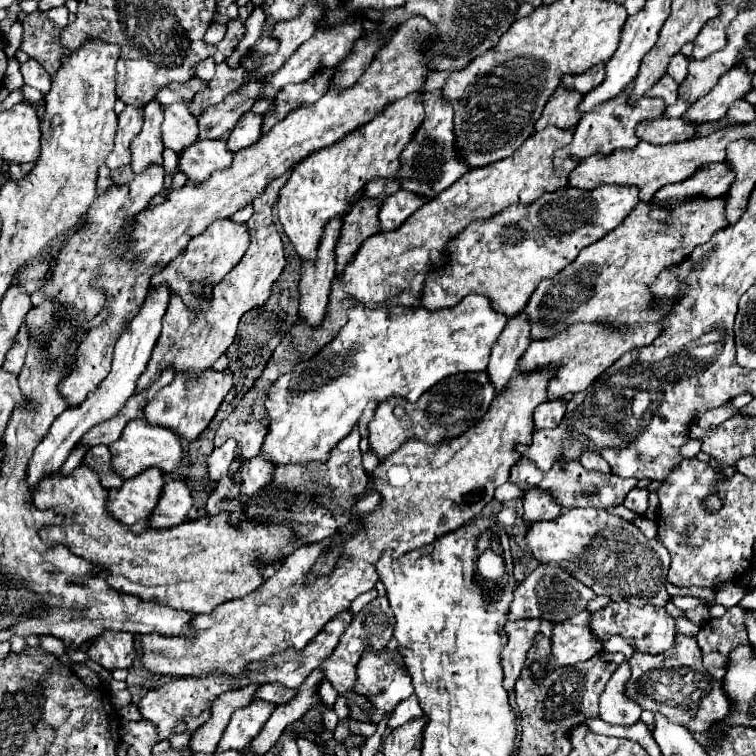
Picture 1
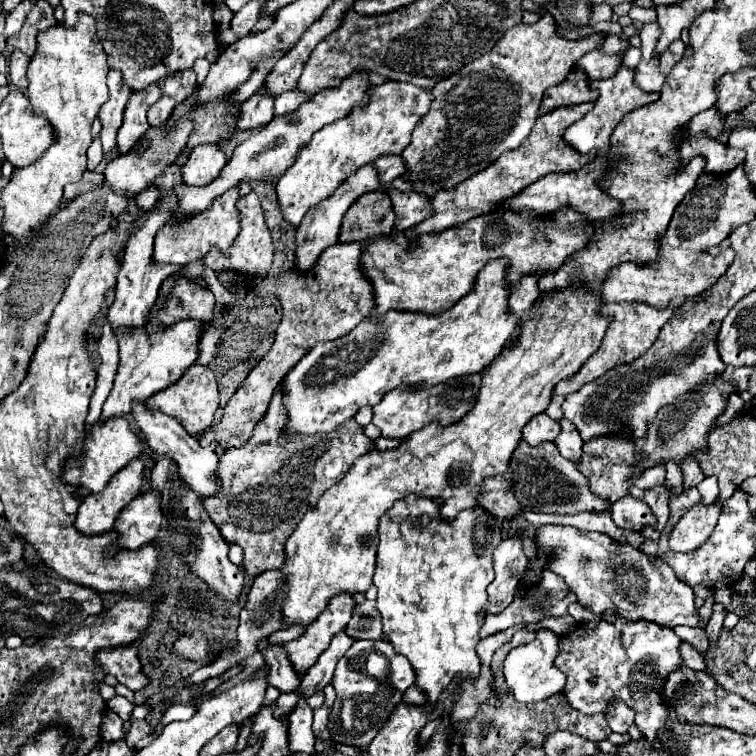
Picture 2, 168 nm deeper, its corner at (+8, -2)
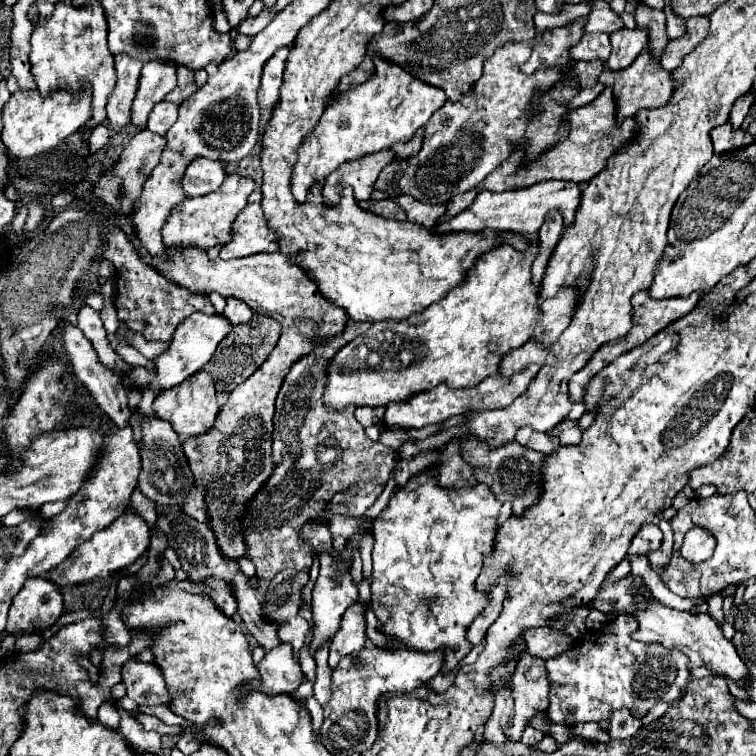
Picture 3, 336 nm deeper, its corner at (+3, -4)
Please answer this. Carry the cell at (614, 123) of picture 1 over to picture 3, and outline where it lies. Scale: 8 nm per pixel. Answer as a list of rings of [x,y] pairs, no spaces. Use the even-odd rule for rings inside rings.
[[[642,52],[626,70],[620,70],[620,72],[604,70],[600,74],[600,84],[610,88],[614,94],[616,126],[620,126],[624,122],[624,118],[630,118],[640,108],[664,106],[664,102],[668,102],[668,98],[672,96],[672,80],[668,78],[668,74],[670,72],[666,72],[658,62],[654,62],[654,58],[650,58],[650,52]]]

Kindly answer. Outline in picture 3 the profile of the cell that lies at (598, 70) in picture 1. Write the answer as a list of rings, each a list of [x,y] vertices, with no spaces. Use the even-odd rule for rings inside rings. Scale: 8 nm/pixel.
[[[622,28],[622,30],[616,30],[610,34],[610,42],[612,42],[612,54],[606,62],[606,68],[612,70],[612,72],[618,72],[618,70],[624,70],[628,68],[636,56],[646,48],[646,30],[628,30],[628,28]]]

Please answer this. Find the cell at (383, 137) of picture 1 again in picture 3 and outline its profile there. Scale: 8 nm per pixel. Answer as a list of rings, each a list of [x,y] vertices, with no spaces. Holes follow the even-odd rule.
[[[376,58],[376,76],[360,86],[354,86],[348,94],[338,96],[336,102],[322,114],[312,136],[304,142],[304,146],[300,146],[298,162],[290,180],[296,202],[304,204],[312,186],[328,178],[342,164],[376,154],[396,142],[404,144],[412,140],[418,128],[422,128],[446,100],[444,90],[424,84],[398,66]]]

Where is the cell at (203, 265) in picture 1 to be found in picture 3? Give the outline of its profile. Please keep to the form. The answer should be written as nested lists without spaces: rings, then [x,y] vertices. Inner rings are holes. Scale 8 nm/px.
[[[228,174],[226,182],[212,194],[186,198],[176,210],[172,210],[168,222],[162,230],[162,240],[166,248],[174,248],[178,252],[186,248],[200,248],[208,250],[212,246],[224,246],[232,238],[232,222],[236,220],[238,212],[248,204],[248,196],[254,190],[254,182],[250,178],[242,178],[238,174]]]

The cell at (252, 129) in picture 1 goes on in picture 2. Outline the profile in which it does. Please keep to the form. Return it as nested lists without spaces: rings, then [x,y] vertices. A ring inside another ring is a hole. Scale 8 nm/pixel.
[[[257,90],[253,96],[249,96],[241,104],[241,118],[239,118],[239,130],[259,128],[273,120],[273,96],[265,90]]]

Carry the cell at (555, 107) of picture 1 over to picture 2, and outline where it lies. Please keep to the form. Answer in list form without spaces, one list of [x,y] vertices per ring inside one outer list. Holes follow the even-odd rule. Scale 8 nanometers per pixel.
[[[573,68],[569,72],[569,76],[557,84],[557,86],[551,86],[547,92],[545,92],[545,98],[541,102],[541,114],[547,114],[559,106],[571,106],[571,104],[581,104],[581,102],[595,102],[595,96],[597,92],[591,90],[589,86],[589,78],[579,70],[579,68]]]

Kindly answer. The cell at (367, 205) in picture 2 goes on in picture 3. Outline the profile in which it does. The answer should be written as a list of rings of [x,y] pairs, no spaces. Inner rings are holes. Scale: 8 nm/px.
[[[366,200],[366,202],[360,202],[362,208],[368,208],[370,212],[376,212],[380,216],[388,216],[388,218],[394,218],[394,220],[406,220],[406,214],[400,210],[400,206],[394,202],[394,200]]]

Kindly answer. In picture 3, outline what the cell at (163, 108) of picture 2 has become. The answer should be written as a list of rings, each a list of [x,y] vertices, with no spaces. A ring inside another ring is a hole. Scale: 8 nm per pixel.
[[[158,102],[152,112],[150,112],[150,118],[148,118],[148,130],[154,132],[154,134],[160,134],[164,136],[168,132],[168,128],[176,122],[176,116],[178,116],[178,106],[172,104],[172,102]]]

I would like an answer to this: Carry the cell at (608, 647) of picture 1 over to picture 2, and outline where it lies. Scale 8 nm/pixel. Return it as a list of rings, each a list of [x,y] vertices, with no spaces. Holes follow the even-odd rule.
[[[619,702],[619,704],[615,704],[615,706],[607,712],[609,728],[611,728],[613,732],[617,732],[617,734],[627,734],[629,726],[633,724],[633,716],[635,716],[633,710],[631,710],[627,704]]]

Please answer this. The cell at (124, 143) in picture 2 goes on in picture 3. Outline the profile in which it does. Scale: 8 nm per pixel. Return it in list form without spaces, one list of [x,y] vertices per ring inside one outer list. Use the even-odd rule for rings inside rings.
[[[158,62],[144,66],[140,76],[140,86],[132,104],[132,126],[136,130],[144,130],[152,106],[164,100],[164,96],[174,88],[176,88],[174,66],[160,66]]]

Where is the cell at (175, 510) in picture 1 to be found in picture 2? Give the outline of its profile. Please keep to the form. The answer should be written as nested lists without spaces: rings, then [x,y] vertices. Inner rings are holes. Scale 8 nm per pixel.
[[[155,492],[139,494],[123,512],[119,514],[119,522],[115,524],[115,532],[119,536],[119,548],[137,550],[149,544],[163,522],[163,514],[159,510],[159,496]]]

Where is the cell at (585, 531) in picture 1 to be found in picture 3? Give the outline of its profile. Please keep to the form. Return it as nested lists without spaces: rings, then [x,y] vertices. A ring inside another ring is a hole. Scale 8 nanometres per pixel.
[[[634,590],[634,600],[636,602],[646,602],[650,604],[646,610],[636,610],[630,614],[638,622],[638,630],[632,632],[636,640],[644,642],[660,642],[668,648],[678,648],[690,658],[690,668],[694,666],[706,666],[712,670],[712,674],[726,674],[732,680],[736,680],[740,686],[744,686],[744,678],[748,674],[742,658],[736,652],[736,646],[724,638],[720,626],[716,620],[712,620],[708,614],[696,614],[696,612],[682,612],[664,606],[660,600],[648,600],[640,590]]]

